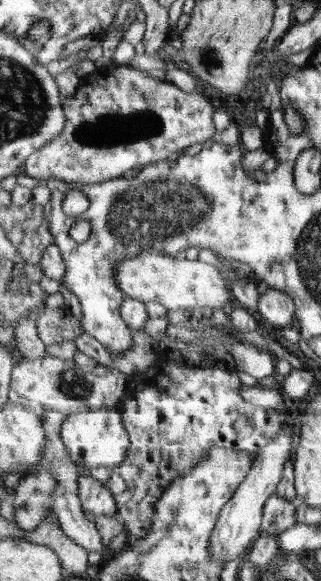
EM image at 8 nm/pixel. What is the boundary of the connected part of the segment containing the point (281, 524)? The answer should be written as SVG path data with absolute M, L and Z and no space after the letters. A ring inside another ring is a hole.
M277 493L270 496L264 506L262 532L279 535L297 524L297 506L293 500L285 500Z

